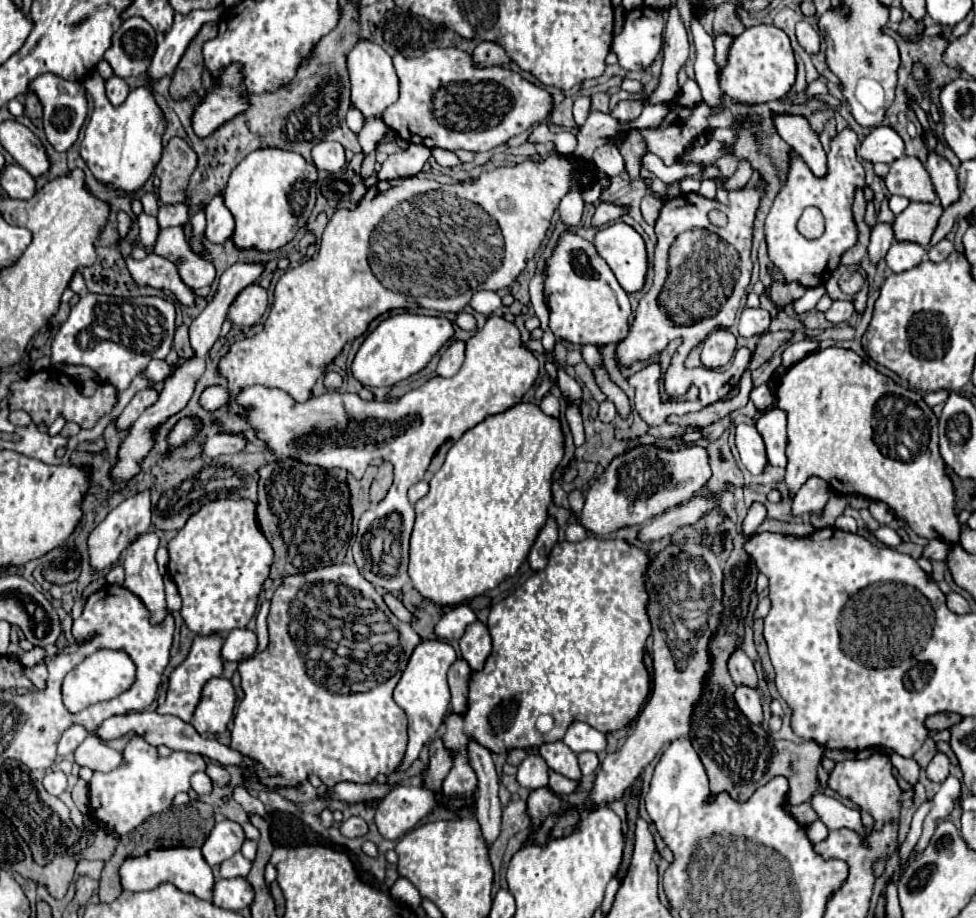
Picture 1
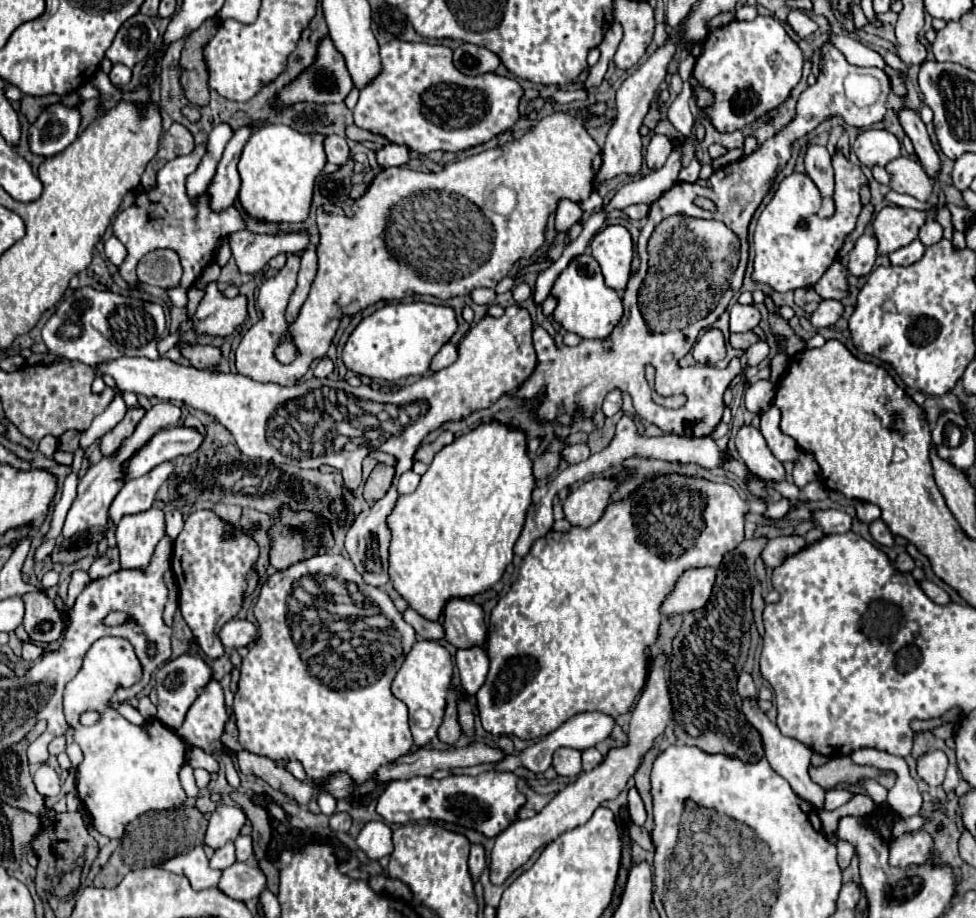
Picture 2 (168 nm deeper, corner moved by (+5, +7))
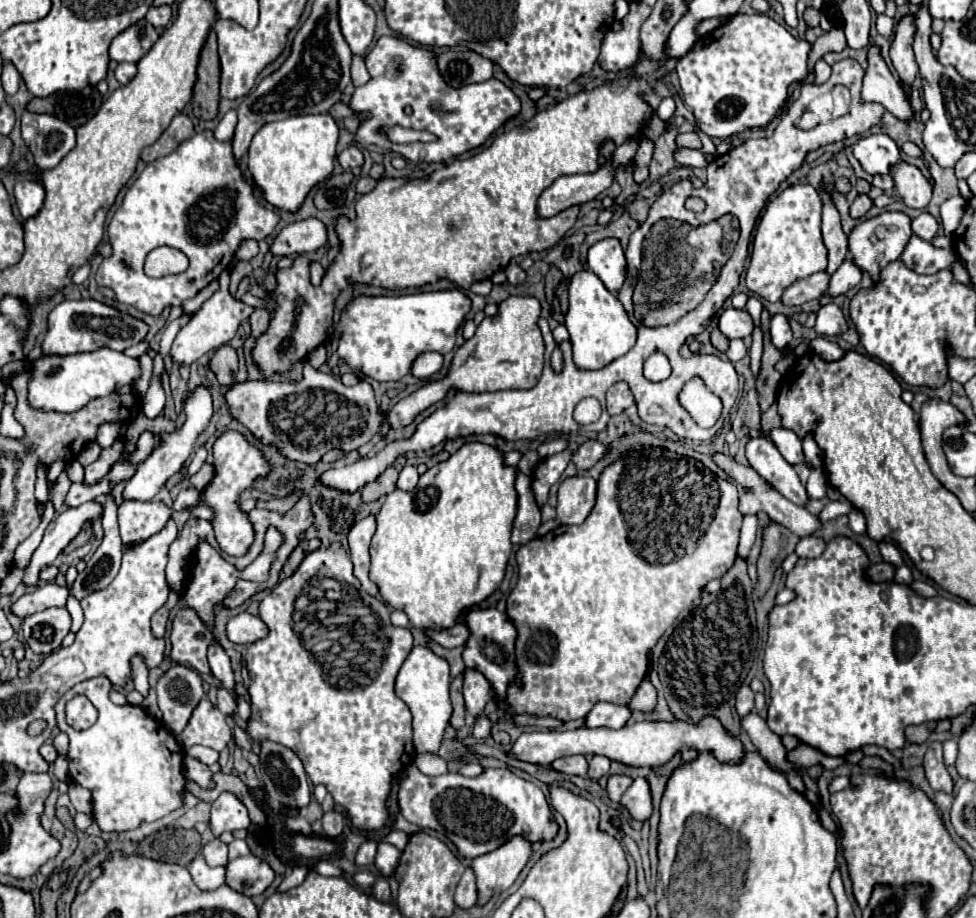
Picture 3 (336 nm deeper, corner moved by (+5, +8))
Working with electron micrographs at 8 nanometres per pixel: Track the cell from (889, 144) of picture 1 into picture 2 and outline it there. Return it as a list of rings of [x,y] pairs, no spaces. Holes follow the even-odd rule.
[[[873,128],[857,136],[853,152],[861,164],[873,168],[873,166],[885,166],[887,162],[901,156],[901,144],[891,132]]]

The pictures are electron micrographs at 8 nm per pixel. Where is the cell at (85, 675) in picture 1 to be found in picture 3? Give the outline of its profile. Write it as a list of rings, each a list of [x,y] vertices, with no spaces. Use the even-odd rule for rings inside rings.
[[[93,677],[71,687],[57,703],[57,727],[69,735],[69,777],[93,795],[93,819],[103,833],[121,833],[137,829],[141,823],[157,821],[167,813],[183,807],[185,775],[183,749],[175,737],[151,719],[143,707],[119,707],[109,699],[111,681],[107,677]],[[75,695],[93,699],[99,707],[99,719],[85,731],[75,731],[67,725],[65,705]]]

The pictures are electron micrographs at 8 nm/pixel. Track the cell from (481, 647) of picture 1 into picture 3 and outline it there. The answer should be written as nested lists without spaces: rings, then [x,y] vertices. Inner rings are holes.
[[[465,669],[463,671],[463,697],[465,707],[469,713],[479,715],[487,701],[491,701],[491,685],[479,669]]]

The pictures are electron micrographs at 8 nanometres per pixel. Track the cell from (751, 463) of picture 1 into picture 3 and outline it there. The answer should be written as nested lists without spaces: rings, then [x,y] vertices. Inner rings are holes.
[[[749,437],[745,455],[749,459],[749,465],[791,503],[803,505],[807,501],[805,487],[801,485],[795,469],[783,459],[783,455],[769,439]]]

